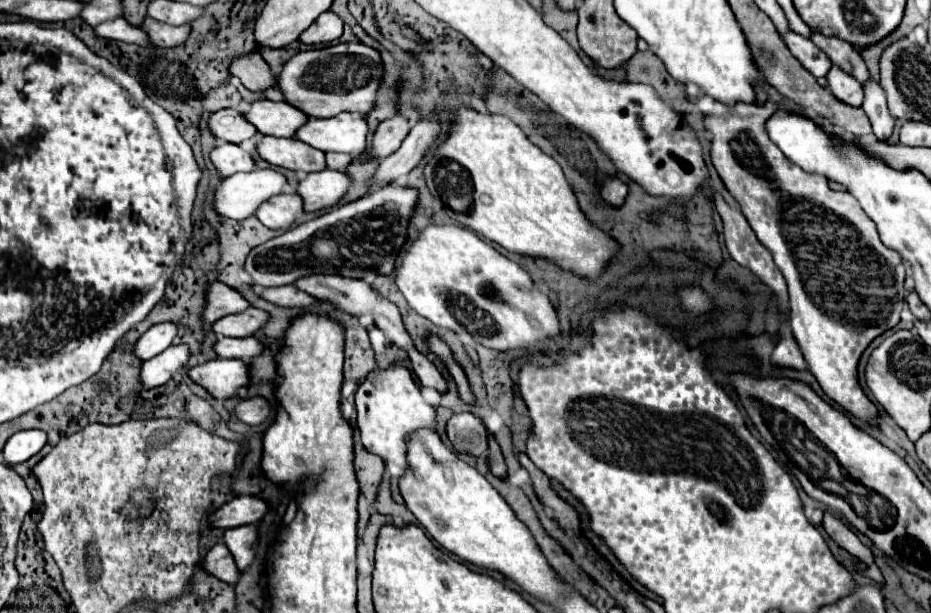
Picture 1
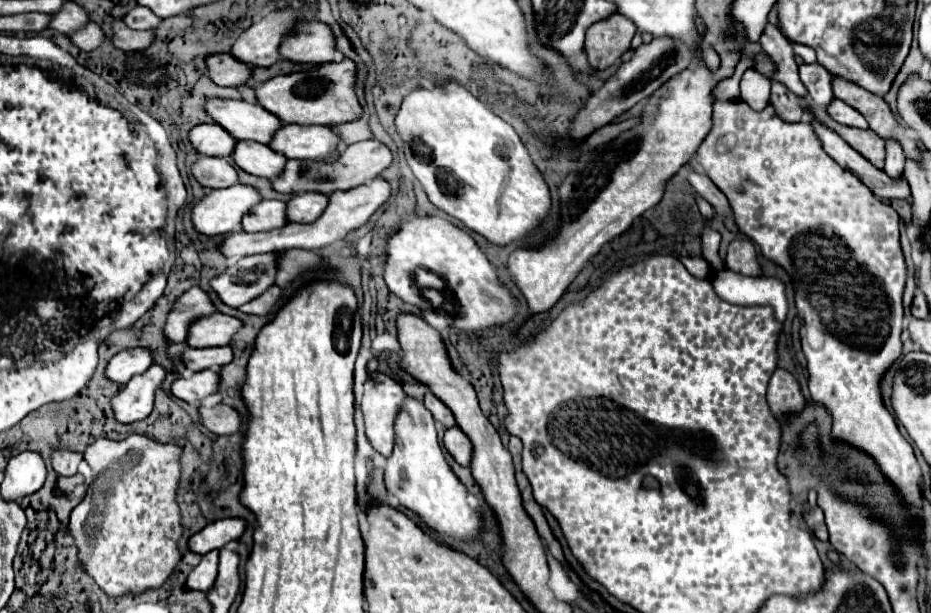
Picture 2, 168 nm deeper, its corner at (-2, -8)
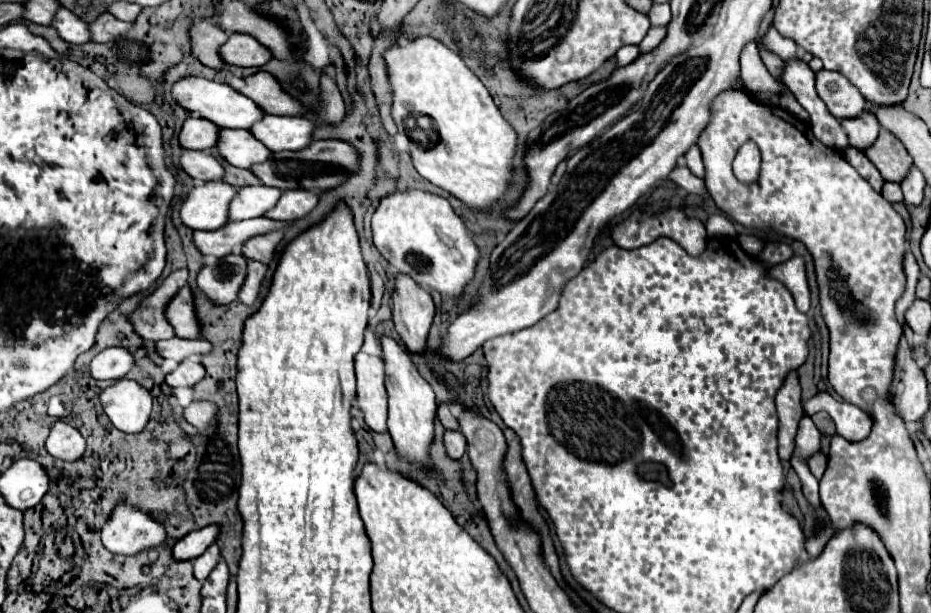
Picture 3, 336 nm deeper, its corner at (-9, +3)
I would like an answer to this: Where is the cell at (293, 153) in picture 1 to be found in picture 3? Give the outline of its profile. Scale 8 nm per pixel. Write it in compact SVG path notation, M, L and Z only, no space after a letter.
M220 128L216 148L218 154L236 168L250 168L250 164L258 164L270 156L270 150L262 142L256 142L248 130Z

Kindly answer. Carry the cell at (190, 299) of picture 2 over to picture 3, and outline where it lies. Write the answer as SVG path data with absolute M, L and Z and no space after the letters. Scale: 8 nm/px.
M186 268L174 270L152 294L148 294L142 300L142 304L132 314L128 314L128 320L138 336L152 342L168 340L174 336L174 332L170 332L170 324L166 324L164 308L166 300L170 300L170 296L174 296L178 288L186 286L186 278L188 278Z

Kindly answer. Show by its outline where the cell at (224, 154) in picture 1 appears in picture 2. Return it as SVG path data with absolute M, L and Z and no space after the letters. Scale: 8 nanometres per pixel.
M207 155L199 157L193 163L193 175L203 187L211 187L211 189L231 187L231 185L239 183L235 165L229 163L227 159L219 159L219 157L207 157Z

